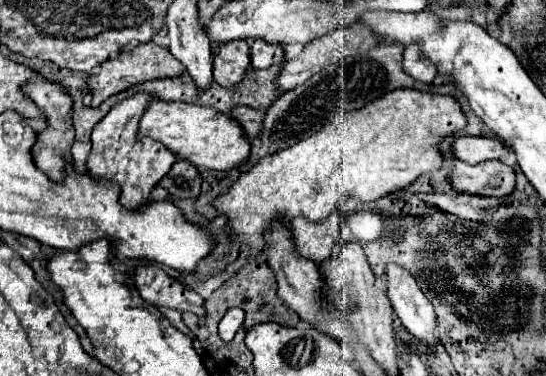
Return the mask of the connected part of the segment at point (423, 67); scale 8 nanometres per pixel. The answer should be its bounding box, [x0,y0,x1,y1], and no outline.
[403,45,437,83]

